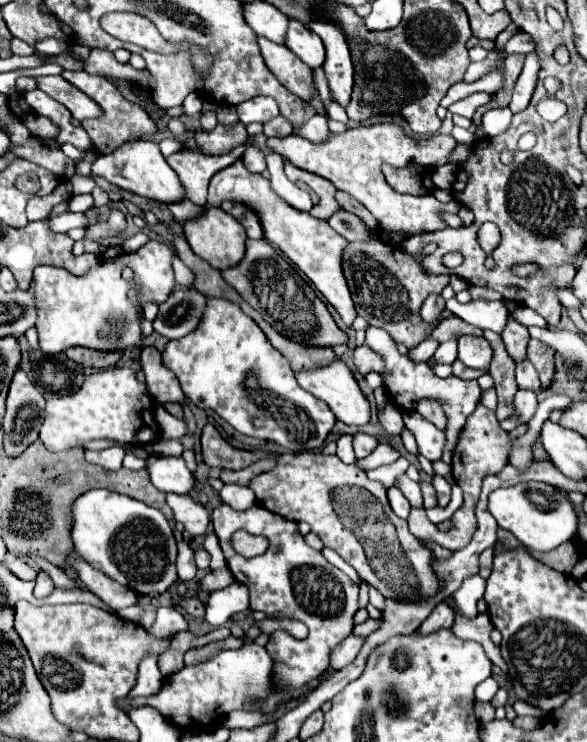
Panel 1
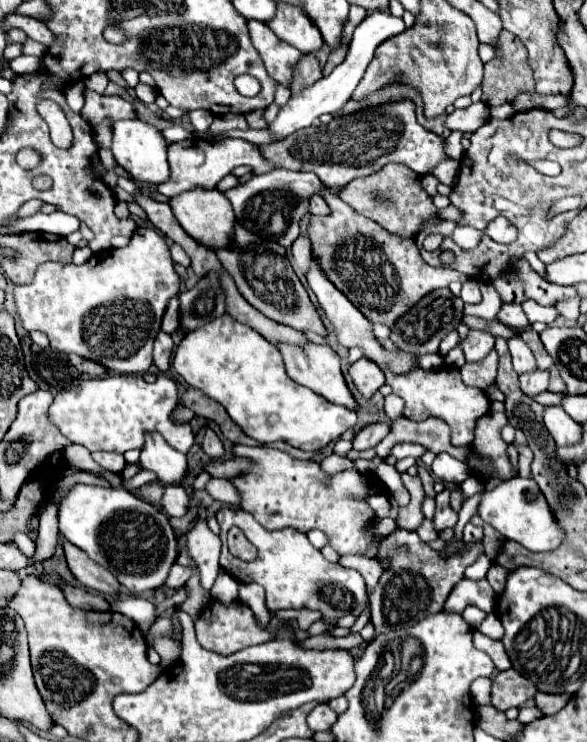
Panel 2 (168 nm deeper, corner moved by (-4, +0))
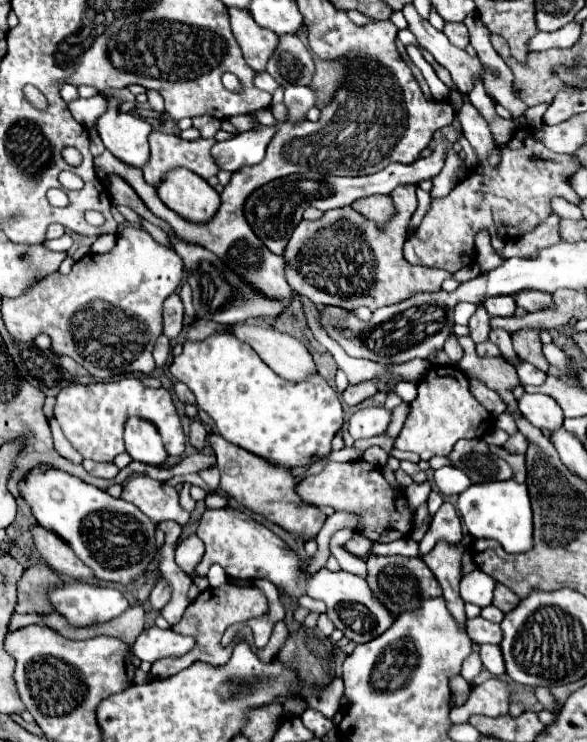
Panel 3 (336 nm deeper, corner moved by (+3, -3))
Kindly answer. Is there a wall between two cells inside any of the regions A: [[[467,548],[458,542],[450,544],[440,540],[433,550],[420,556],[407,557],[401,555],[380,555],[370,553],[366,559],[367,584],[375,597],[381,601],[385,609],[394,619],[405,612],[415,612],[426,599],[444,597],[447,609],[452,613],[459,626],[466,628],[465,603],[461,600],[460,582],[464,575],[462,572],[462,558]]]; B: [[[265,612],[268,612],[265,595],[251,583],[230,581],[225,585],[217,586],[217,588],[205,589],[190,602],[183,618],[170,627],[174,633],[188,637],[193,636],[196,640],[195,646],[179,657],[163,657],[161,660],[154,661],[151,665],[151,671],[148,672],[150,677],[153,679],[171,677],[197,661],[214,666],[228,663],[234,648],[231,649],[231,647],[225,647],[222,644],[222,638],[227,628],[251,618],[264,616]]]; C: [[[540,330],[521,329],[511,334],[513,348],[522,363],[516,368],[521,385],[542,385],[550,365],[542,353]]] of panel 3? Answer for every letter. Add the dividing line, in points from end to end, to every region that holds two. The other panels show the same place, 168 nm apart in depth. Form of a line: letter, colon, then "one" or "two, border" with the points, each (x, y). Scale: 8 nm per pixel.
A: two, border (420, 555), (420, 558), (432, 572), (440, 586), (442, 596)
B: one
C: two, border (522, 361), (530, 362), (545, 372)

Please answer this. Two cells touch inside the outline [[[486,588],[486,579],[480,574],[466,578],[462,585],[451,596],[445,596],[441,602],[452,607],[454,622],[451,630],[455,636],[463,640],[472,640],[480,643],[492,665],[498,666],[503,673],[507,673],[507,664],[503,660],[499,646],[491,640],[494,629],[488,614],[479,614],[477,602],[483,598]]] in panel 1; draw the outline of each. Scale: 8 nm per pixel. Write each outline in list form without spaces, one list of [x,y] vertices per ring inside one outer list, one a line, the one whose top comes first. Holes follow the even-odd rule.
[[[478,573],[466,578],[454,592],[454,601],[464,616],[472,619],[479,614],[476,603],[483,598],[485,588],[486,579]]]
[[[453,595],[445,596],[441,602],[447,604],[448,607],[452,607],[454,611],[454,622],[451,630],[455,636],[463,640],[472,640],[480,643],[488,659],[491,660],[492,665],[498,666],[503,673],[507,673],[507,664],[503,660],[499,646],[495,646],[491,640],[491,632],[494,629],[492,621],[488,614],[477,614],[474,618],[468,618],[464,616],[456,602]]]

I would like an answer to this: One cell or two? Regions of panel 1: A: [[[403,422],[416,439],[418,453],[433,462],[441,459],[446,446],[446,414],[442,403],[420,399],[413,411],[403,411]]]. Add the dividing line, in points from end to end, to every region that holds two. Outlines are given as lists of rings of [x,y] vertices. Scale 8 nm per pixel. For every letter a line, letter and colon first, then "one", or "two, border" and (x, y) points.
A: two, border (414, 407), (422, 416), (444, 431)

